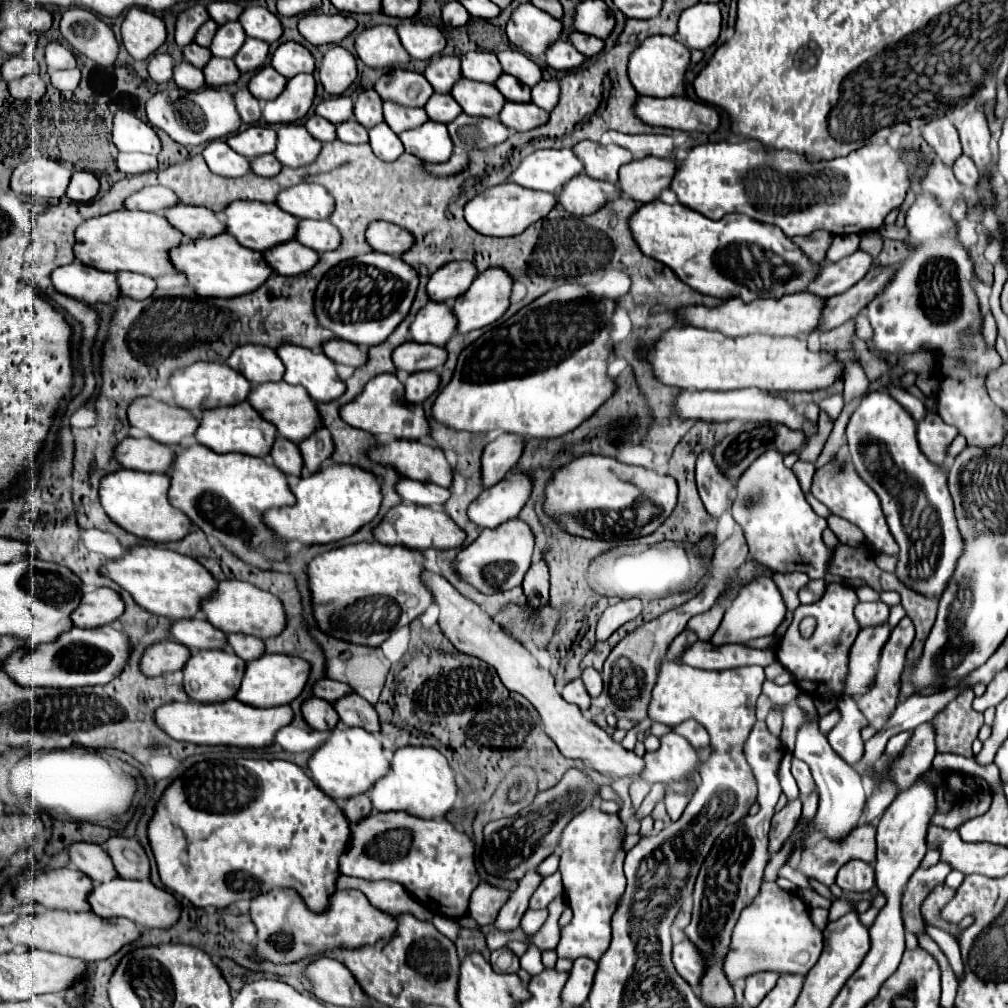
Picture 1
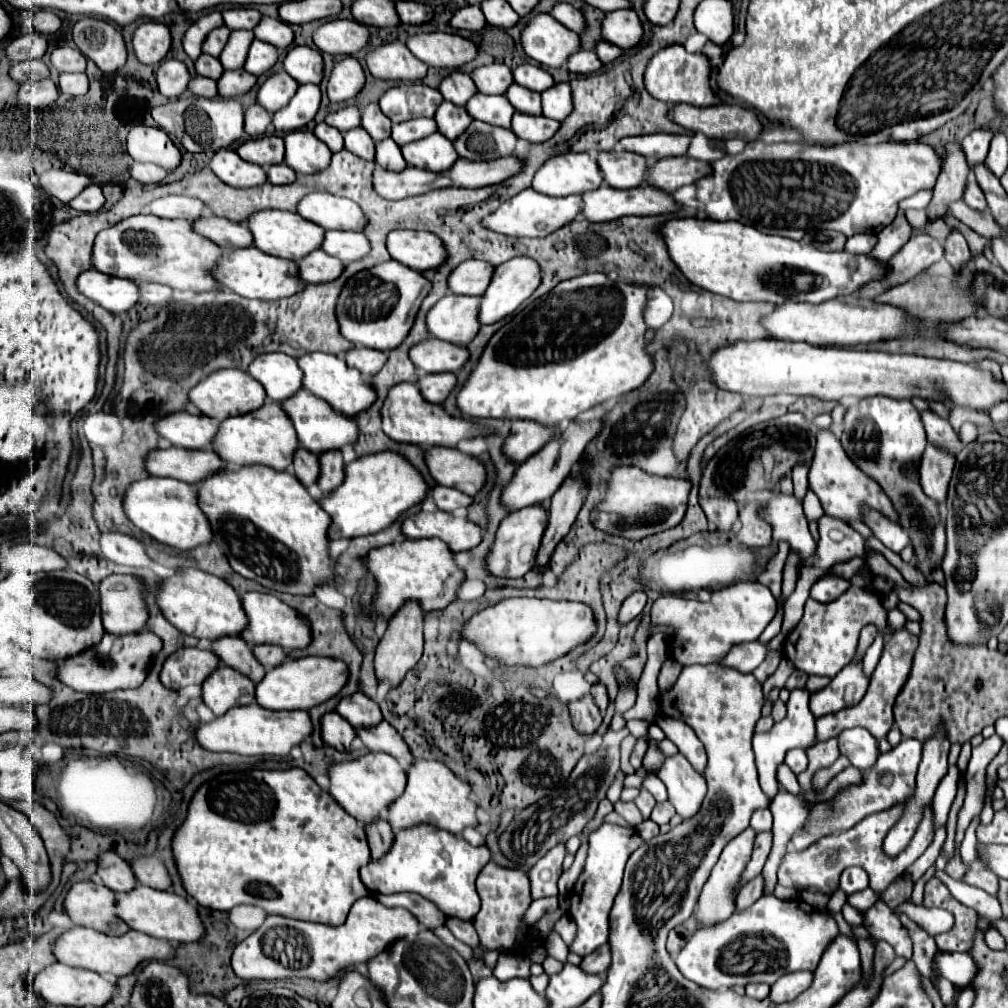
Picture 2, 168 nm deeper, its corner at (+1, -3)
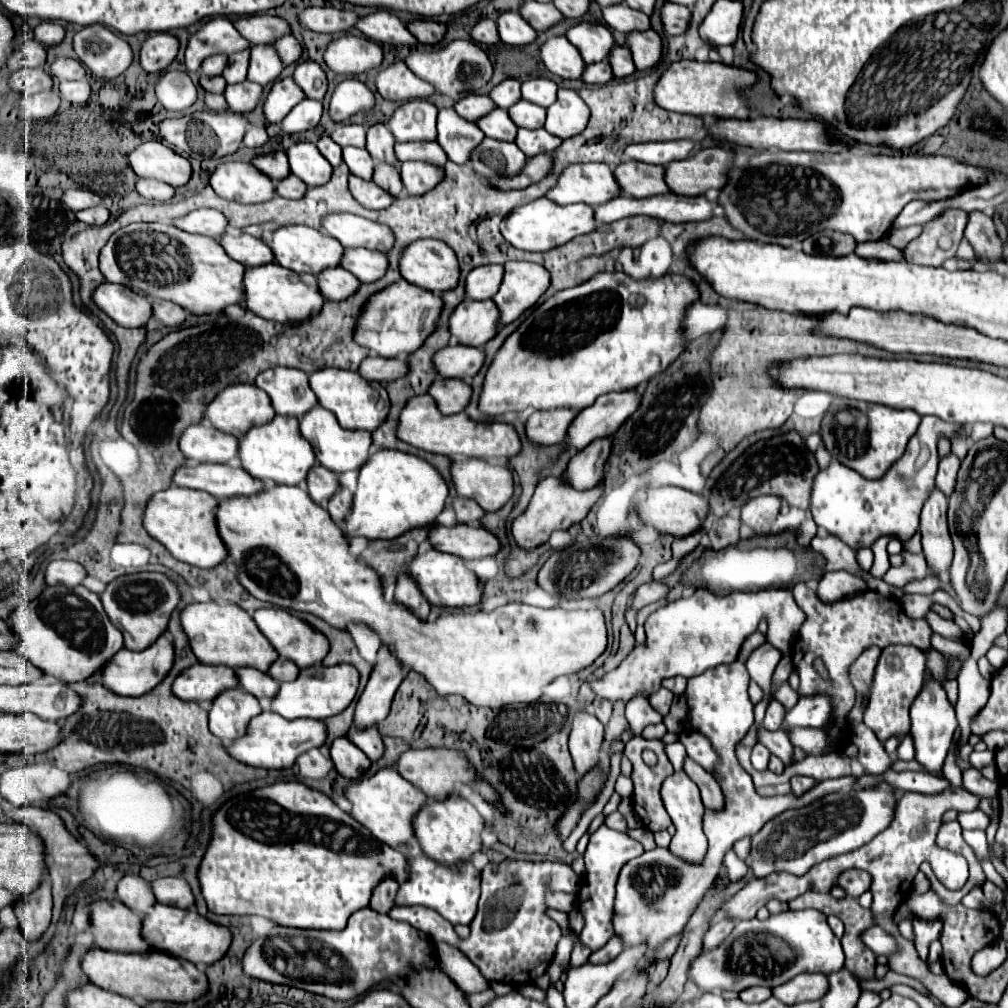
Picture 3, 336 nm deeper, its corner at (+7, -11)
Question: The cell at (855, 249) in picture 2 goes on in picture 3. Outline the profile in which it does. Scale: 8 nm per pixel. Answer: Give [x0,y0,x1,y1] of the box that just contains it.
[856,239,904,261]

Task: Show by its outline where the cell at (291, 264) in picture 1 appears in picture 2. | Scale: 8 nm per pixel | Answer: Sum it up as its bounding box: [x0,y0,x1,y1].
[298,251,344,283]

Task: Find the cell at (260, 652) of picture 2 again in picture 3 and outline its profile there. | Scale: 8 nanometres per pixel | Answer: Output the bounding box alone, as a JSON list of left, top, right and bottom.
[270,657,300,683]

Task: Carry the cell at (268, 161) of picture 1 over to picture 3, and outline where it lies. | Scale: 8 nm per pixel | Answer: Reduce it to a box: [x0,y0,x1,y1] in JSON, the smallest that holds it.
[276,175,306,199]

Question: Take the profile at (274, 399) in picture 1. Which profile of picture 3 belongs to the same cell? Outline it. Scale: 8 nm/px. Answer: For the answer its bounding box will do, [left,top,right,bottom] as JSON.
[300,405,372,473]

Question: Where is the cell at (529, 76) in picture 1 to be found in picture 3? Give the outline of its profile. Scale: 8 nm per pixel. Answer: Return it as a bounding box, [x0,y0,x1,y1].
[522,77,558,109]

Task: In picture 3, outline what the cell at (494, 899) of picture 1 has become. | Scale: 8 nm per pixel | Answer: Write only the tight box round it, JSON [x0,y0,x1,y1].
[390,859,582,985]

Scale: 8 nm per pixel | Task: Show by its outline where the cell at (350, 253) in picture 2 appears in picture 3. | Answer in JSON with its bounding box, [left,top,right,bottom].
[340,247,388,283]

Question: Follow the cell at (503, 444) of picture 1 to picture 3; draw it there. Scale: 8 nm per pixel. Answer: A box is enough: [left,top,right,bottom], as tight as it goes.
[526,409,578,445]

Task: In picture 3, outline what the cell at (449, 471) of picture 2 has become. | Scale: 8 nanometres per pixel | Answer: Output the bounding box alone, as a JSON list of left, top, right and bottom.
[452,459,514,511]

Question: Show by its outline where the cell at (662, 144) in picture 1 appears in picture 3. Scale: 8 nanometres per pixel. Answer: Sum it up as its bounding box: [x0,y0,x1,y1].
[624,141,694,165]

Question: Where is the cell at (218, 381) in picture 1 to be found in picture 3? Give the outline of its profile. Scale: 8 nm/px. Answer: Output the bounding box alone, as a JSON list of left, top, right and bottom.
[206,383,276,439]

